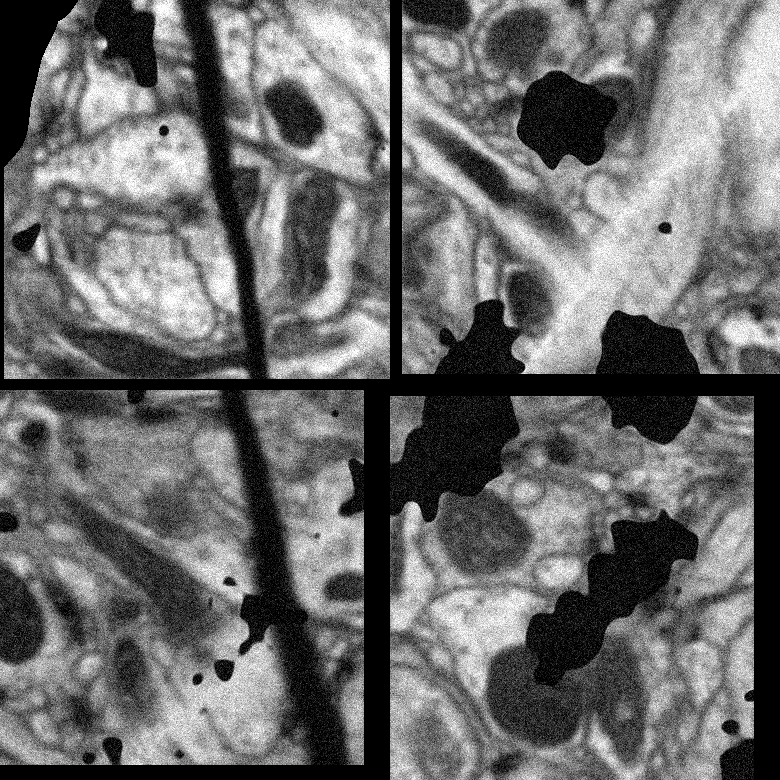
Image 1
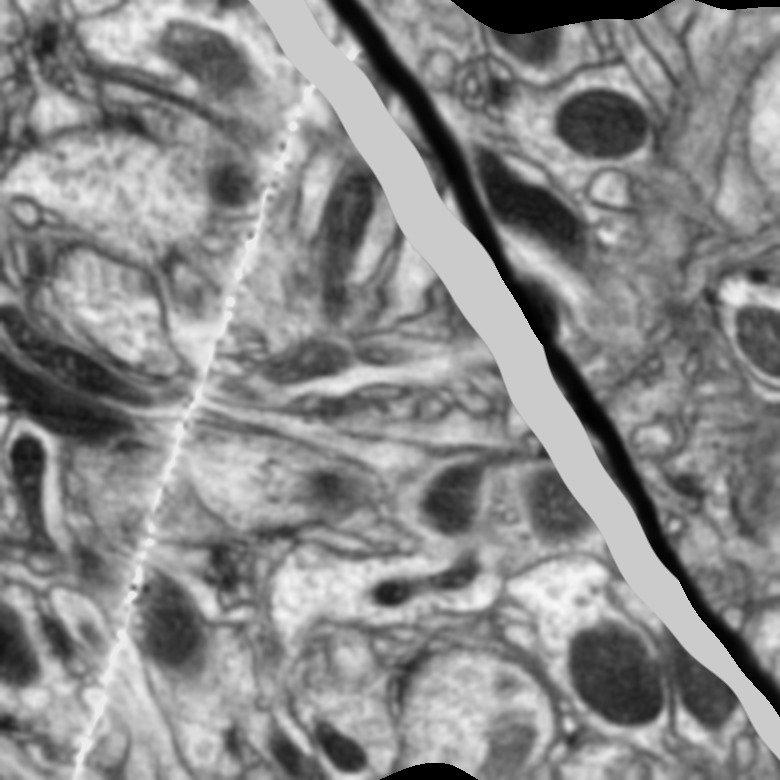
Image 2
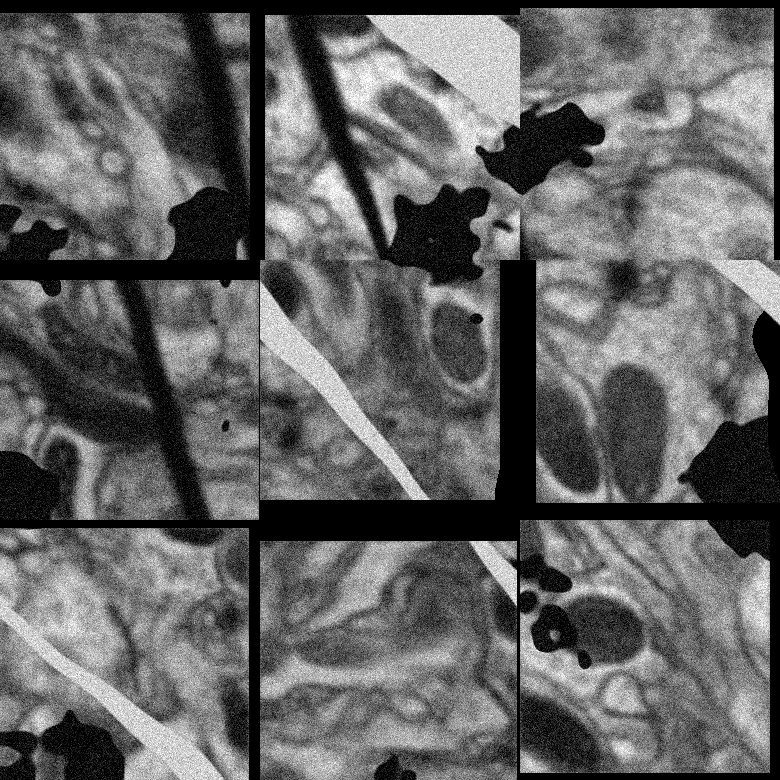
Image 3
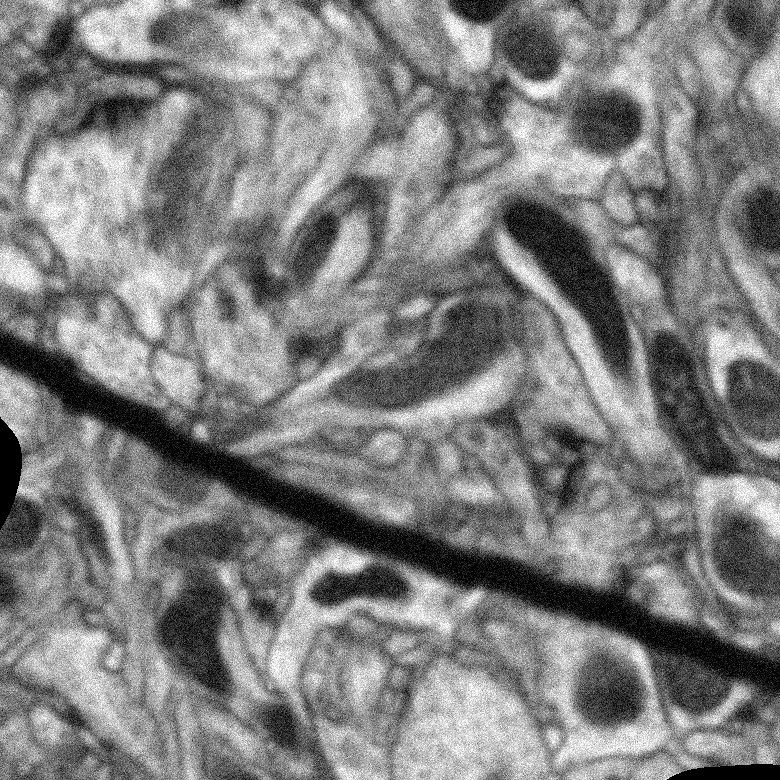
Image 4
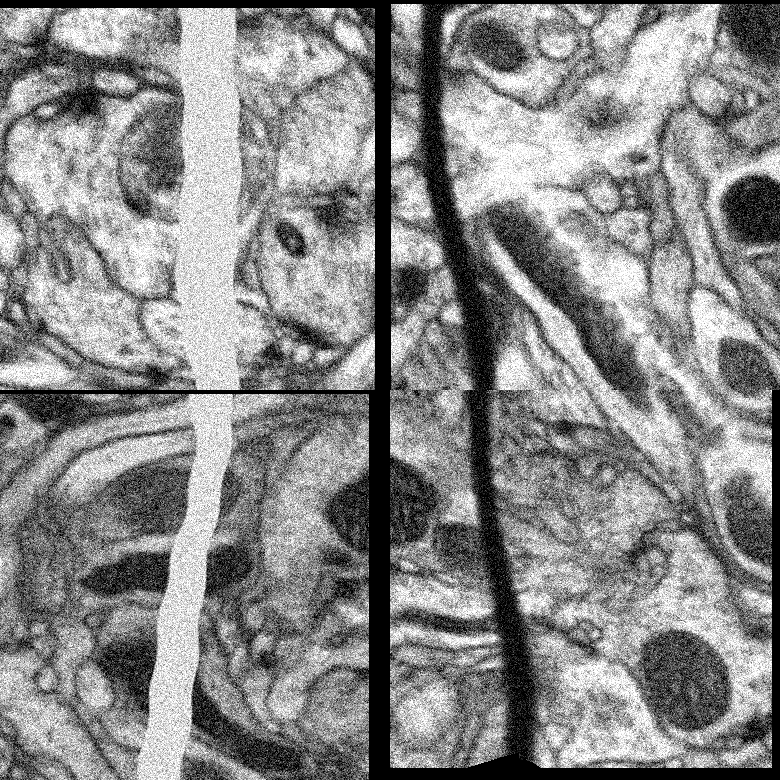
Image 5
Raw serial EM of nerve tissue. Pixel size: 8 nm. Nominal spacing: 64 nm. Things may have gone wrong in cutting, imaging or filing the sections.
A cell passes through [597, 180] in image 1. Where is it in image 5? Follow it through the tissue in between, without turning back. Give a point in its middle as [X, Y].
[603, 193]

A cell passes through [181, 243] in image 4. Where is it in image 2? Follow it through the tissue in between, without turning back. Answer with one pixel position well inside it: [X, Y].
[140, 201]

